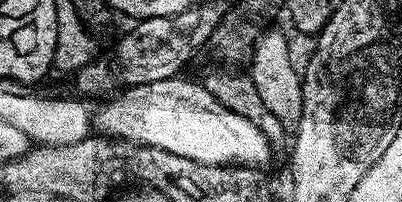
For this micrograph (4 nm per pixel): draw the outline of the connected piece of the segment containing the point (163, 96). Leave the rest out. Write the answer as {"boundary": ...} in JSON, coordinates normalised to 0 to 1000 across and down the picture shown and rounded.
{"boundary":[[[448,371],[428,376],[396,406],[333,416],[313,431],[299,465],[284,470],[229,579],[226,614],[254,678],[279,683],[294,703],[323,713],[363,713],[415,743],[425,762],[445,762],[455,782],[475,782],[498,812],[557,812],[562,822],[607,822],[647,837],[649,812],[669,792],[674,693],[654,663],[644,624],[619,604],[614,584],[585,564],[585,545],[565,545],[555,505],[545,505],[517,460],[500,406],[488,391],[450,396]]]}

